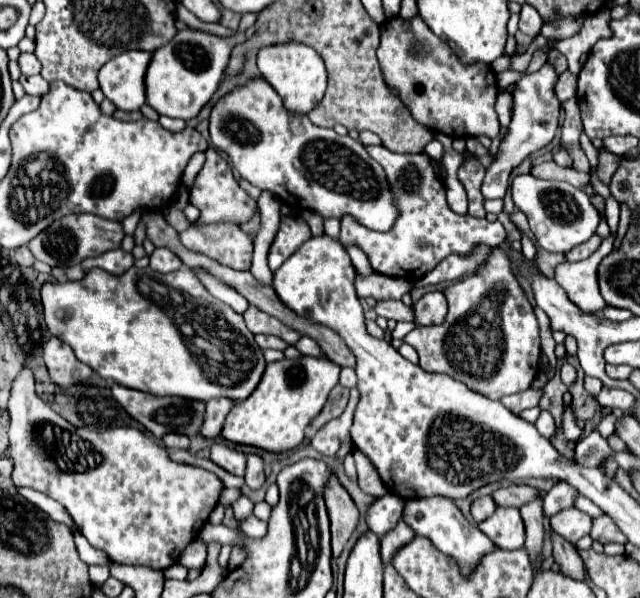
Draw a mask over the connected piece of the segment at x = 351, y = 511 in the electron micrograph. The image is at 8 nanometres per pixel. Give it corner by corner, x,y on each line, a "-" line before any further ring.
332,473
326,487
324,487
324,501
330,515
330,531
332,531
332,555
338,557
350,539
350,535
358,527
358,507
346,487
338,481
338,477

